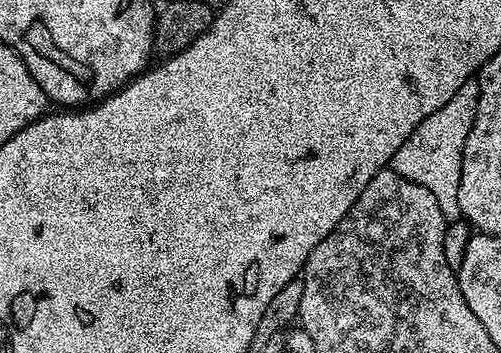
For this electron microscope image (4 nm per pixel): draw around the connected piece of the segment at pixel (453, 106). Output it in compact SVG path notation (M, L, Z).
M472 77L458 89L452 100L448 100L448 104L444 104L444 108L436 108L432 116L428 116L406 137L404 144L396 148L392 163L392 169L404 176L404 180L420 184L420 188L428 188L428 192L436 196L436 204L440 204L440 212L444 212L446 221L450 224L462 218L458 203L462 153L468 140L468 132L472 132L472 124L476 120L477 107L478 79Z

